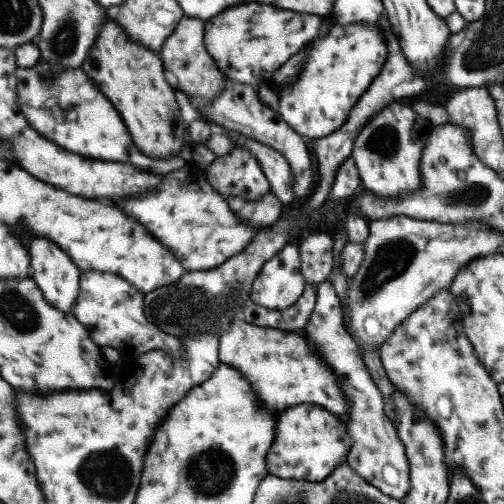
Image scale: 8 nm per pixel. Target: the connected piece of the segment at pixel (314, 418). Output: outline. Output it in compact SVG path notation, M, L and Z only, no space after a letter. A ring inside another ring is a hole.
M299 404L283 412L279 418L277 444L273 444L268 454L269 475L285 480L301 479L319 483L339 464L346 463L347 452L351 449L351 435L337 416L315 404Z

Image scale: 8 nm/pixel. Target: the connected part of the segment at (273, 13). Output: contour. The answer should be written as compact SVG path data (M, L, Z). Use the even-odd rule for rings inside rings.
M249 2L231 8L229 12L221 12L221 16L209 20L205 44L223 74L241 83L261 87L264 84L268 85L276 72L284 67L291 56L301 52L311 38L316 38L322 20L323 18L317 15L311 16L311 14L281 10L275 6L265 6L259 2ZM255 14L261 14L257 22L255 22Z

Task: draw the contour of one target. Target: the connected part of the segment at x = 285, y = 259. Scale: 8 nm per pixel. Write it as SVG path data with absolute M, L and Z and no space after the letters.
M287 243L283 250L264 264L264 270L254 283L251 300L275 310L292 307L307 286L301 269L300 245Z

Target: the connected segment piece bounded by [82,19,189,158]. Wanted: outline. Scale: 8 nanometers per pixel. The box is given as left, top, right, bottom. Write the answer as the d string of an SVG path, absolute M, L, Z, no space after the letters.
M109 19L82 68L120 110L137 146L147 156L165 158L184 150L189 124L181 116L175 96L176 84L164 68L159 53L137 43L119 23Z

